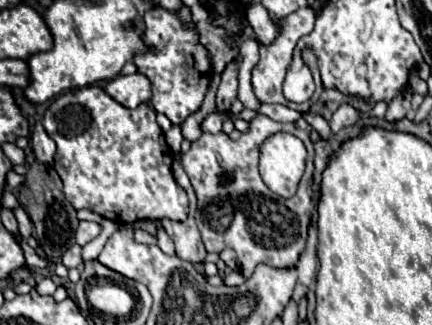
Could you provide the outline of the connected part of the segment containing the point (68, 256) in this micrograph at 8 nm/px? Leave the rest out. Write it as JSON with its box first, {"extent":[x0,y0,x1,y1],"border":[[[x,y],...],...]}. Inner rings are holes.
{"extent":[62,246,82,268],"border":[[[70,246],[64,256],[62,256],[62,262],[66,268],[80,268],[82,266],[82,248],[80,246]]]}

